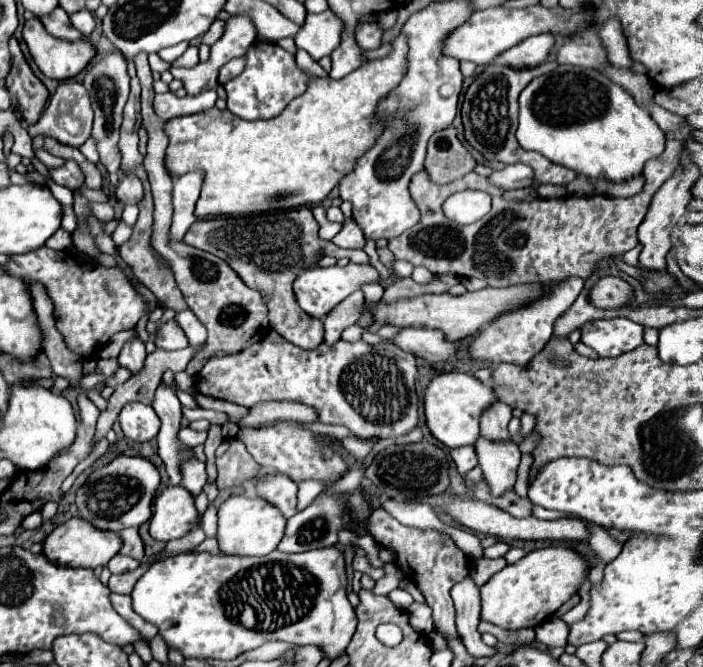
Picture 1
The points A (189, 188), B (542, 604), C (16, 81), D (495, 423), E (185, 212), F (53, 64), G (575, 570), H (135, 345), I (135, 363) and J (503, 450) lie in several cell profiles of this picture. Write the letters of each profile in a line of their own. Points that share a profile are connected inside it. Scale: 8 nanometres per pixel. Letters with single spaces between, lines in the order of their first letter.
A E
B G
C
D
F
H I
J

